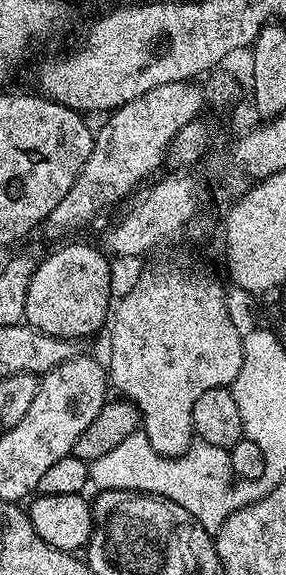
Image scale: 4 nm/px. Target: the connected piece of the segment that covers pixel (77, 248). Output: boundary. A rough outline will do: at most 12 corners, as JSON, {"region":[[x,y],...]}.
{"region":[[65,245],[35,266],[26,324],[82,342],[113,309],[102,248]]}

